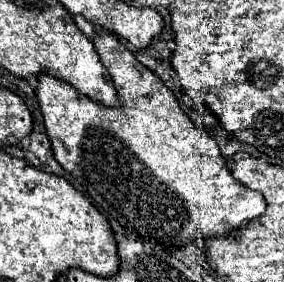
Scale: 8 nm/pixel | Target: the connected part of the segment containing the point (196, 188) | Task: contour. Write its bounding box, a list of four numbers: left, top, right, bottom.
[35,31,265,251]

